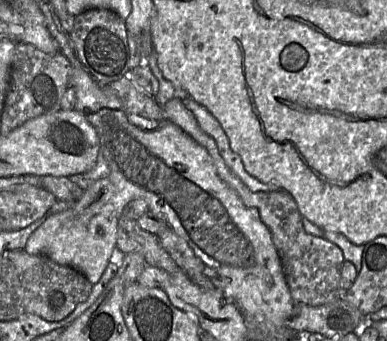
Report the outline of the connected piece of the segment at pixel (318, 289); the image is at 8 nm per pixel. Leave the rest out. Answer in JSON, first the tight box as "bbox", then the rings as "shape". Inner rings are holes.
{"bbox":[161,98,345,306],"shape":[[[173,98],[161,105],[166,120],[179,126],[196,142],[210,153],[210,157],[217,169],[219,177],[241,198],[248,207],[256,208],[262,222],[269,228],[273,243],[279,254],[285,279],[295,305],[319,306],[337,301],[343,295],[340,285],[341,267],[345,261],[342,250],[326,240],[307,233],[303,227],[297,203],[293,197],[284,190],[269,192],[252,192],[227,167],[219,153],[216,141],[206,134],[199,126],[195,117],[189,111],[181,98]]]}

